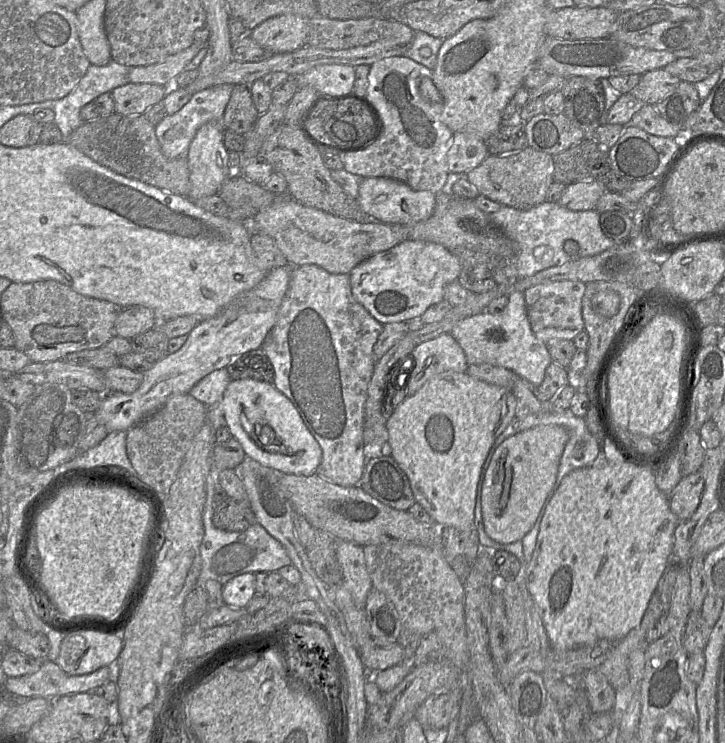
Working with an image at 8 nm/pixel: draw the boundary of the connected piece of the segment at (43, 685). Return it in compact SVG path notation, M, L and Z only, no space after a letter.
M44 661L32 674L8 677L4 689L12 697L55 699L74 693L93 691L110 680L110 667L104 666L84 675L70 675L55 662Z

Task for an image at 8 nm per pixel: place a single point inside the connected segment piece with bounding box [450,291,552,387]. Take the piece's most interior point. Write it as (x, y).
(506, 340)

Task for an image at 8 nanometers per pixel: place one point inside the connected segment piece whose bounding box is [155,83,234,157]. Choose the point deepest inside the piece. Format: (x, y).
(175, 132)

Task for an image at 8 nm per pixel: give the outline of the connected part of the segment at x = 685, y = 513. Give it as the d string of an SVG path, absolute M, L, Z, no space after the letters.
M700 471L684 476L669 495L670 508L680 521L689 519L697 510L704 490Z

